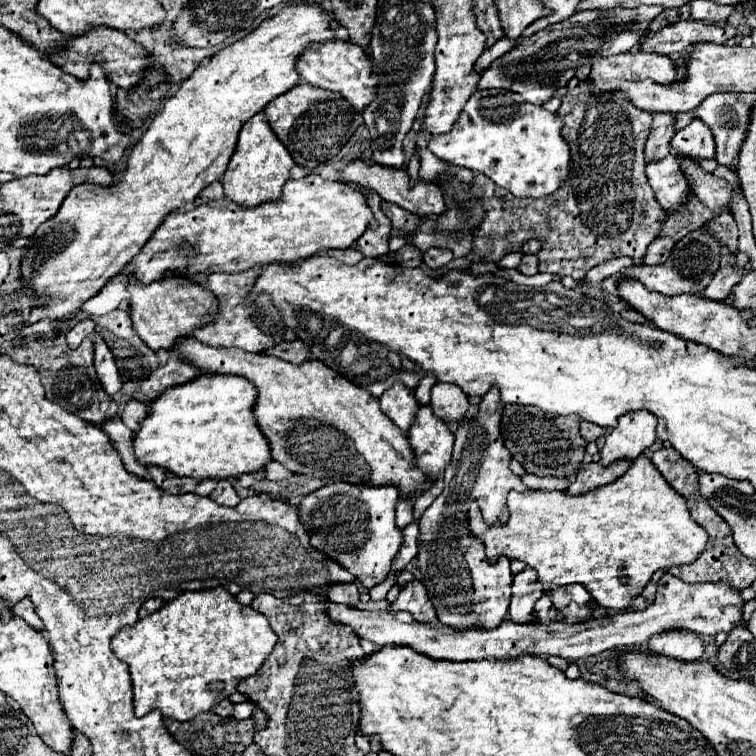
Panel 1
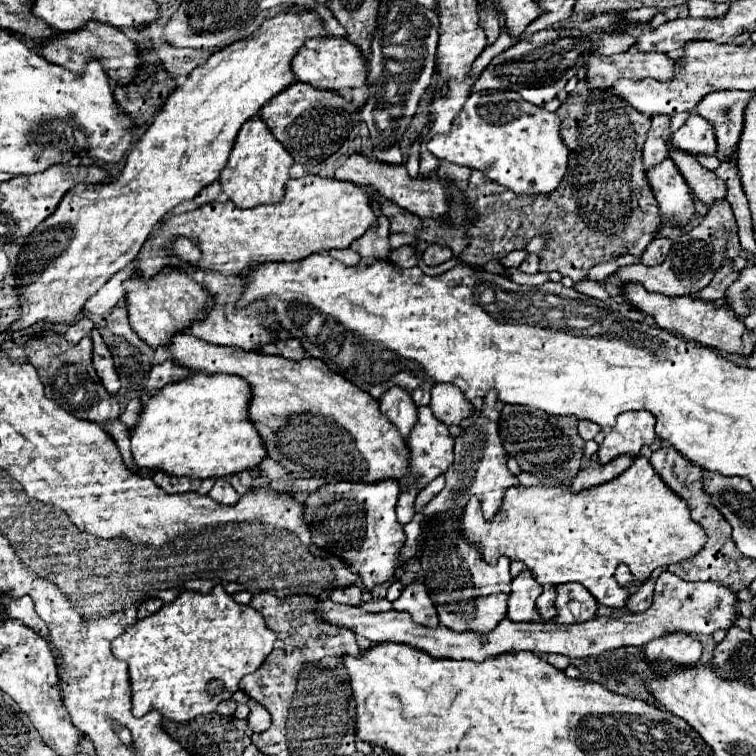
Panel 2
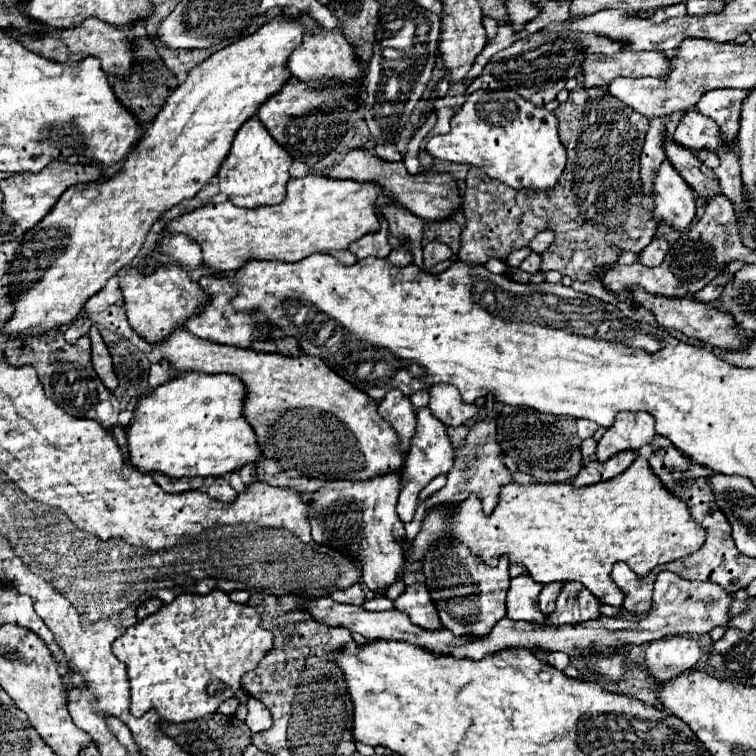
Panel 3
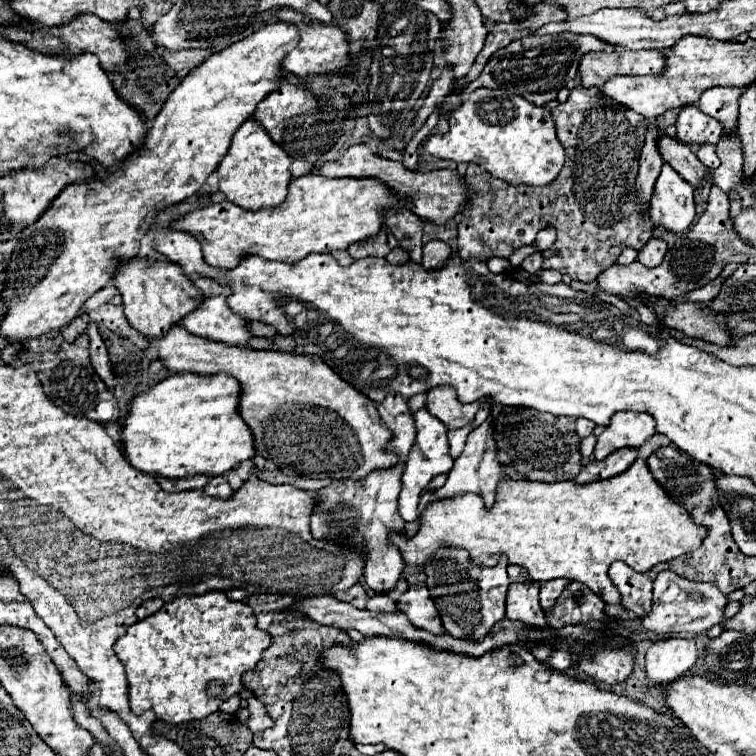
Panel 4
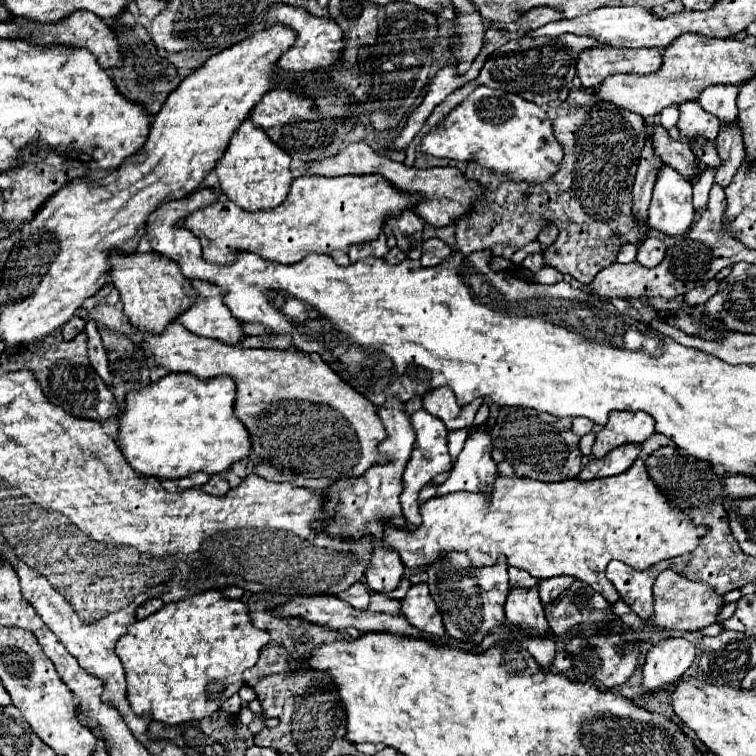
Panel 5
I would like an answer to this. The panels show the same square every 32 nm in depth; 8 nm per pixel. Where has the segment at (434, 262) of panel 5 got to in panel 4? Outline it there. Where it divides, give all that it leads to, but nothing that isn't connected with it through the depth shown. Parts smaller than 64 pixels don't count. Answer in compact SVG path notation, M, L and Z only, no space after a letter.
M430 240L428 244L424 244L424 262L422 262L422 266L426 270L436 268L440 262L448 260L450 254L452 254L452 250L450 250L448 244L444 244L440 240Z

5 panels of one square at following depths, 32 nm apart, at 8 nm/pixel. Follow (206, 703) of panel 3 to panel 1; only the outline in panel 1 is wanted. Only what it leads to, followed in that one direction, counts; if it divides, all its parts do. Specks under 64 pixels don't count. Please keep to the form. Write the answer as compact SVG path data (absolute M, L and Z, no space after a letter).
M214 588L184 592L154 614L138 620L134 626L122 628L112 638L112 650L130 666L136 716L144 716L158 708L168 718L192 720L192 716L212 710L212 706L216 706L220 700L226 700L230 694L234 694L240 680L254 676L276 642L278 636L270 628L270 622L264 614L252 610L250 606L242 606L224 588Z

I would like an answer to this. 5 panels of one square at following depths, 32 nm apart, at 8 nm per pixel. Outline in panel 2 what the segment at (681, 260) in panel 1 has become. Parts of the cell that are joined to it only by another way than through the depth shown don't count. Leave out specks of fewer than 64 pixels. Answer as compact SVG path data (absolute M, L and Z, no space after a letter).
M718 202L710 208L710 214L702 220L702 224L698 224L696 228L692 228L690 232L682 234L678 242L674 242L672 246L672 252L668 254L668 258L664 260L664 264L660 266L644 266L644 264L632 264L632 266L624 266L620 268L616 274L610 276L612 284L616 288L620 288L624 282L640 282L648 292L658 292L658 294L664 294L664 296L684 296L684 294L698 294L702 288L706 288L706 284L710 284L712 276L718 272L722 260L730 256L730 258L738 258L738 256L744 256L748 262L754 260L752 254L744 252L740 248L740 242L738 242L738 226L736 226L736 220L734 220L734 214L732 214L732 208L728 202Z

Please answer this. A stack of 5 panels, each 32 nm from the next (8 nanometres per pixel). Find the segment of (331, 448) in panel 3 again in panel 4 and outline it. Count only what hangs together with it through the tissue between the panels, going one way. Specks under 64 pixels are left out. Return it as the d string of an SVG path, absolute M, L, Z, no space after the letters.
M174 326L166 336L150 340L150 346L158 348L160 360L170 372L194 372L202 376L224 372L234 376L242 386L240 416L254 434L256 450L260 456L276 462L280 468L290 468L296 474L308 478L360 480L374 470L384 470L398 464L398 456L386 450L388 442L392 440L392 432L382 422L376 404L354 386L350 386L346 380L342 380L332 368L322 362L320 356L288 356L284 352L258 352L252 348L226 346L194 336L182 326Z

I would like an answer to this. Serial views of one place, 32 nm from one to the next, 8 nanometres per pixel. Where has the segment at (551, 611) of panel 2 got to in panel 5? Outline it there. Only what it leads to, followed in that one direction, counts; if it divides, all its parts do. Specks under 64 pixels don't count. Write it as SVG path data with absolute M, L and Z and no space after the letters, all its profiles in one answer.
M558 576L558 578L552 578L552 580L542 580L540 582L540 600L542 600L542 606L548 606L552 604L574 580L568 578L568 576Z

